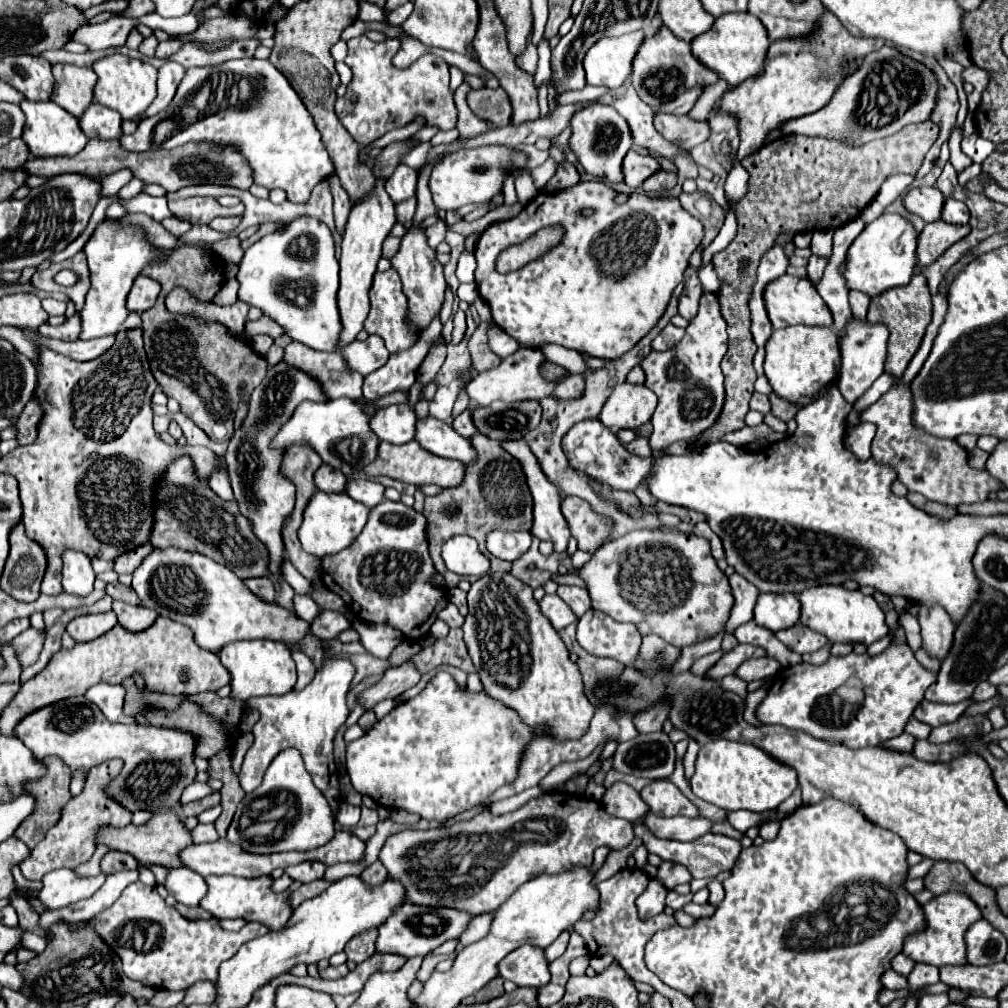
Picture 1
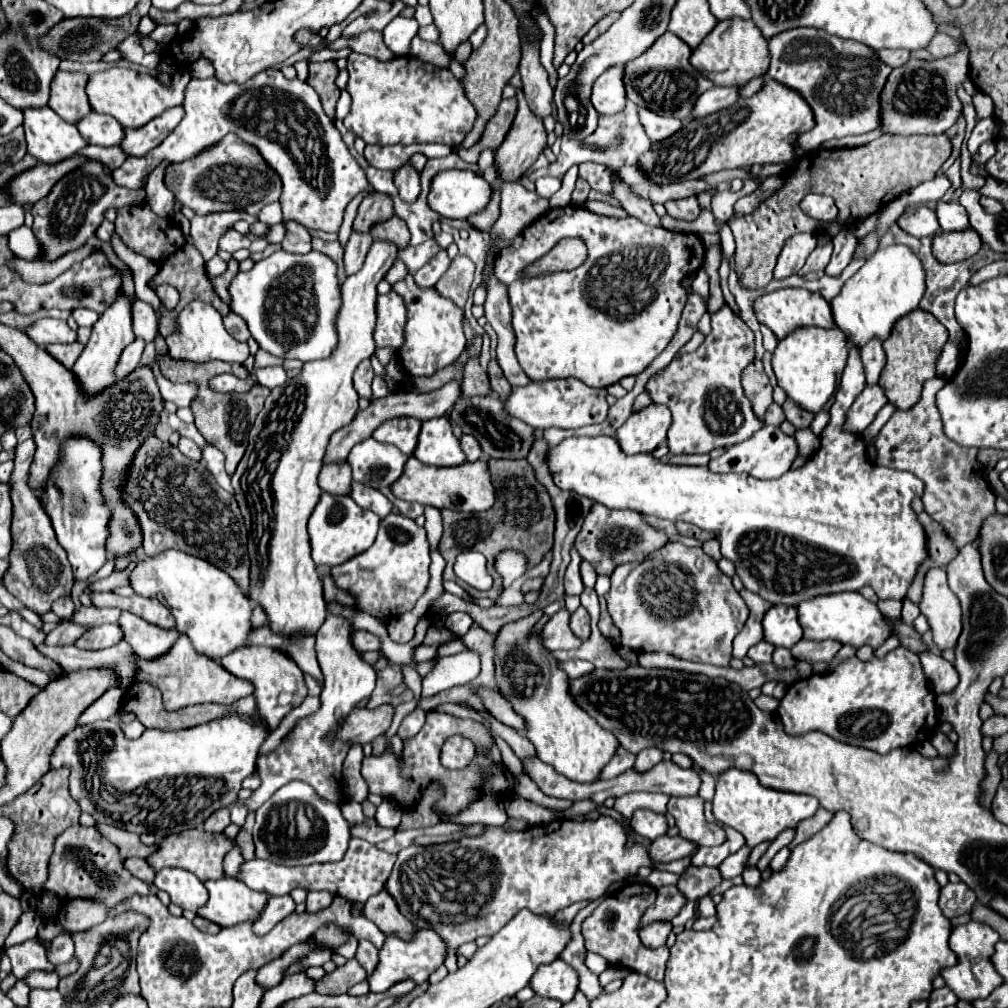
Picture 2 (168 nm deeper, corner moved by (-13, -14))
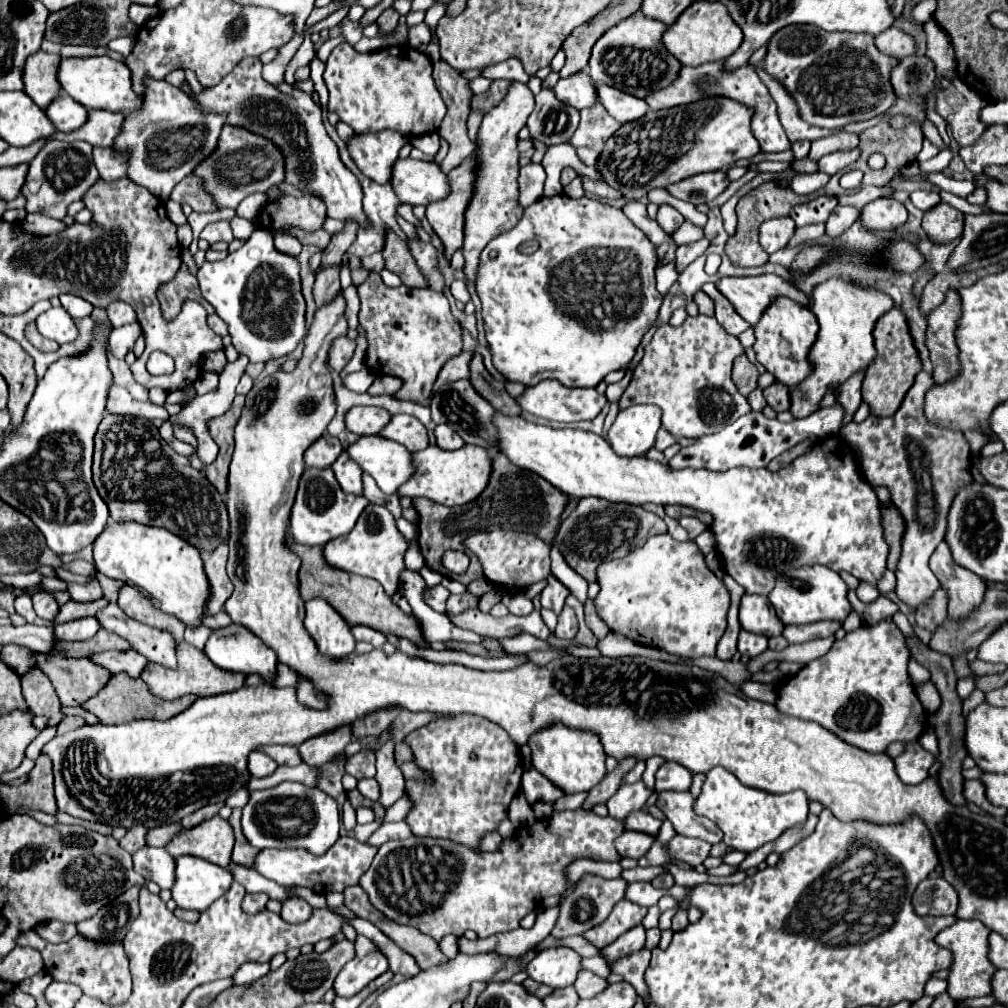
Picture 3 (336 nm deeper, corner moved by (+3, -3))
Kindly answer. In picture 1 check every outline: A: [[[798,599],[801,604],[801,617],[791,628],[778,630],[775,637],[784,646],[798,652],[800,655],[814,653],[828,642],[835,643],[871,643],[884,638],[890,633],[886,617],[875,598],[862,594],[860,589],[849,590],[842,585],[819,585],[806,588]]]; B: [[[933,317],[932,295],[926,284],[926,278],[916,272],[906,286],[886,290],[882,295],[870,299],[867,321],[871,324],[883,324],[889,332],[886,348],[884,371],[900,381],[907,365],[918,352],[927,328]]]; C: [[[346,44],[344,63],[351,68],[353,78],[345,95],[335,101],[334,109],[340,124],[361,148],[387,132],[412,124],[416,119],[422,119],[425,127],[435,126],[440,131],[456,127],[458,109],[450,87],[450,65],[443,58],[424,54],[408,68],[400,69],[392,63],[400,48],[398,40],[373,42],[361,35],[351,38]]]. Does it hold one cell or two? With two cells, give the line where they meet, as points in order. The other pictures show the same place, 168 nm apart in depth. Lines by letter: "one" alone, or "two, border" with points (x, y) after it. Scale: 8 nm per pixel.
A: two, border (798, 623), (803, 623), (819, 631), (828, 641)
B: one
C: one

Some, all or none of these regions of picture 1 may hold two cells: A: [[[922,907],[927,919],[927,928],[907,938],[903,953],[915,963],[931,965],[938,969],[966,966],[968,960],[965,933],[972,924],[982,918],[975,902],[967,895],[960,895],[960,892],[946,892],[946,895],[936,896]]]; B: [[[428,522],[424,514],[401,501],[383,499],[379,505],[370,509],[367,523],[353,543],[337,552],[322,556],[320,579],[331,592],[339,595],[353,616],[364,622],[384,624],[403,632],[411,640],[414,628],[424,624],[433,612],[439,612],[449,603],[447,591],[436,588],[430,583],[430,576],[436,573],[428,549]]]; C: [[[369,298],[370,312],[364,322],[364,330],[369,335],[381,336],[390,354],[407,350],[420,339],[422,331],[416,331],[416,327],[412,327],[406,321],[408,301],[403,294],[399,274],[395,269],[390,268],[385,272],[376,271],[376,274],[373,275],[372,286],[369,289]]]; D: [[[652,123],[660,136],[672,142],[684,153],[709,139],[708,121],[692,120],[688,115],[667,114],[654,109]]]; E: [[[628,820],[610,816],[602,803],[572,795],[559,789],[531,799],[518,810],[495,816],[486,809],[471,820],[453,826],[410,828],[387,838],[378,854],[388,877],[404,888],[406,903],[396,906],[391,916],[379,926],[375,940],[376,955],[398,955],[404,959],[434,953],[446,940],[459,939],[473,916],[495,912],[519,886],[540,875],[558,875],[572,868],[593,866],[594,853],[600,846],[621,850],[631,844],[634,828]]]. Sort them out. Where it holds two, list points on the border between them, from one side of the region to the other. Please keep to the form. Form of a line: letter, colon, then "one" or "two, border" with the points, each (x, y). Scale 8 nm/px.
A: one
B: one
C: one
D: one
E: two, border (406, 903), (415, 903), (428, 907), (451, 907), (455, 910), (466, 912), (471, 917)

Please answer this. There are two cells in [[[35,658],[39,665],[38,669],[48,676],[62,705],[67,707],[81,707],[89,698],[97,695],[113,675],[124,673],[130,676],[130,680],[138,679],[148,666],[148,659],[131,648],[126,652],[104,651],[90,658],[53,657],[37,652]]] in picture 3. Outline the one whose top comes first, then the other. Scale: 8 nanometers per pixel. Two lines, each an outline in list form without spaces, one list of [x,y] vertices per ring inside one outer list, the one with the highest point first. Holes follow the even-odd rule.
[[[131,648],[126,652],[104,651],[96,653],[90,659],[92,662],[100,664],[101,667],[109,669],[113,675],[117,673],[129,675],[130,680],[141,678],[142,672],[148,666],[148,659]]]
[[[37,652],[35,658],[38,669],[48,676],[62,705],[67,707],[81,707],[113,676],[109,669],[90,658],[53,657],[43,652]]]

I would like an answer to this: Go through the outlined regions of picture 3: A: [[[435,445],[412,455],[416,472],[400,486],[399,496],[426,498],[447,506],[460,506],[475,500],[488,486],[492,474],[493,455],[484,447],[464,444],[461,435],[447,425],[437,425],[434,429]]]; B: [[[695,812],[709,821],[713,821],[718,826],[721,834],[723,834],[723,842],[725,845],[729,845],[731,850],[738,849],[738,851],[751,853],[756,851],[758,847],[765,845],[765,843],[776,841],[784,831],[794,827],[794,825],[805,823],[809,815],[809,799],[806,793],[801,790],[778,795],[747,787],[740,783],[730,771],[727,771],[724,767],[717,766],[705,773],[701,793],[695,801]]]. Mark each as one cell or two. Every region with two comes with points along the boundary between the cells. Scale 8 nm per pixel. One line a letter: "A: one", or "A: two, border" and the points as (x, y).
A: two, border (465, 444), (454, 450), (445, 450), (435, 445)
B: one

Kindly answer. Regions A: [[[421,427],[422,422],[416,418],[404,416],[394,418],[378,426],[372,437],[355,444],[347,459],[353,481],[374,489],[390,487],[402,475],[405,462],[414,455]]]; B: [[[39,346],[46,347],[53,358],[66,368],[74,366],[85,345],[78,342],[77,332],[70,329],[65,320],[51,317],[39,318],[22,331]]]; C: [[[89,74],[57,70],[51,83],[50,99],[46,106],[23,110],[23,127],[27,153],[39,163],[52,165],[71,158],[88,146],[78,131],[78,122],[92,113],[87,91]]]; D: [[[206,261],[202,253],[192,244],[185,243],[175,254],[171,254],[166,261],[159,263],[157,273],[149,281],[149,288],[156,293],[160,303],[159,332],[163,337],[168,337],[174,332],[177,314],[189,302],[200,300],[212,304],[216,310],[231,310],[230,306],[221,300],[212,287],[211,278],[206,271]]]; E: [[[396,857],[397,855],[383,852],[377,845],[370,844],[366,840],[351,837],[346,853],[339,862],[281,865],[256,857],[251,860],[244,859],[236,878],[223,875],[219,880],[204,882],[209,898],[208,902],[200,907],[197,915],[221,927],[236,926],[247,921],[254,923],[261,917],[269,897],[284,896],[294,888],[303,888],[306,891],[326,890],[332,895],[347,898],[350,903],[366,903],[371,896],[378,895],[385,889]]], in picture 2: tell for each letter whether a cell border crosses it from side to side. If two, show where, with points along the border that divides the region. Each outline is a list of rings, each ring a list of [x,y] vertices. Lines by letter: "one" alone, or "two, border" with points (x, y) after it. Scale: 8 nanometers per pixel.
A: two, border (372, 437), (380, 442), (393, 444), (408, 457)
B: two, border (76, 340), (68, 343), (54, 342), (46, 347)
C: two, border (46, 105), (51, 107), (66, 121), (76, 125)
D: two, border (154, 291), (160, 284), (169, 284), (176, 290), (177, 300), (172, 308), (161, 303)
E: two, border (235, 878), (251, 889), (261, 890), (269, 896)

